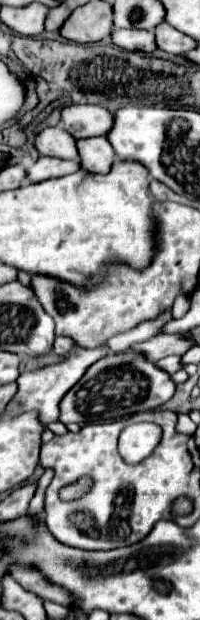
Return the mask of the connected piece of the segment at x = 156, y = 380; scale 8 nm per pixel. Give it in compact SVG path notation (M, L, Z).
M119 352L105 356L91 364L83 378L63 396L59 402L59 422L107 422L117 418L129 418L137 412L155 410L163 406L175 392L175 384L167 372L157 368L153 362L147 362L135 352Z

